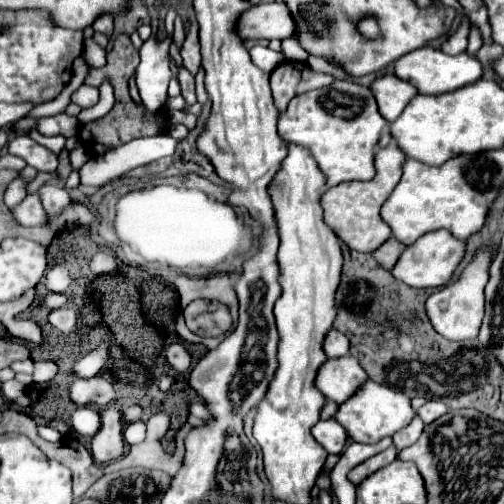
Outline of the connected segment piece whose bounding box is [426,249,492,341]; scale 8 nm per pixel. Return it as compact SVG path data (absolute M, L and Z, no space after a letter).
M484 249L478 251L474 261L464 269L460 279L452 283L450 287L444 287L436 293L432 293L426 301L426 311L430 317L432 327L446 339L450 341L464 341L464 339L474 339L478 337L478 329L482 325L484 317L484 287L488 283L488 267L492 261L492 251Z

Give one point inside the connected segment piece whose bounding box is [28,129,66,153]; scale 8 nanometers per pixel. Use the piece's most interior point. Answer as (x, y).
(56, 144)

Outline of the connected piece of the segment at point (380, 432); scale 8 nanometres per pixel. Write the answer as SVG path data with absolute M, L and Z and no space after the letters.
M366 381L364 387L346 403L340 405L336 413L336 421L342 423L348 431L348 435L358 443L378 443L384 437L392 437L396 431L410 425L410 421L416 417L416 411L410 405L410 397L406 397L400 391L394 391L386 385Z

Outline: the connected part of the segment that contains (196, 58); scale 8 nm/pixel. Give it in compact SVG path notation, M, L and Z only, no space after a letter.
M192 23L188 35L186 35L184 43L182 43L182 51L180 53L182 53L184 67L190 73L196 75L198 69L200 69L200 61L202 61L202 57L200 57L200 43L198 43L198 25L196 23Z

